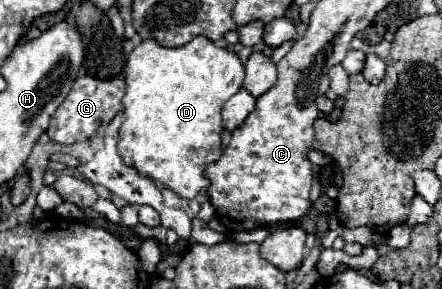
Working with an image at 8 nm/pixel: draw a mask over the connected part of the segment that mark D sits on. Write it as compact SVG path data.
M197 36L179 48L165 48L155 40L143 40L129 54L125 66L127 90L123 106L127 120L119 130L119 156L123 156L125 164L131 164L131 168L143 172L143 176L163 184L181 198L195 198L209 186L205 168L221 156L221 108L243 86L243 78L245 68L239 56L227 48L215 46L205 36Z

